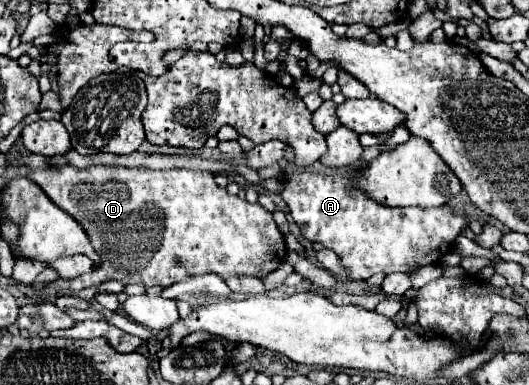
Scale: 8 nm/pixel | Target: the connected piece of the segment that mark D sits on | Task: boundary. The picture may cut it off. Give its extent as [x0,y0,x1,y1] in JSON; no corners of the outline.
[30,166,286,302]

